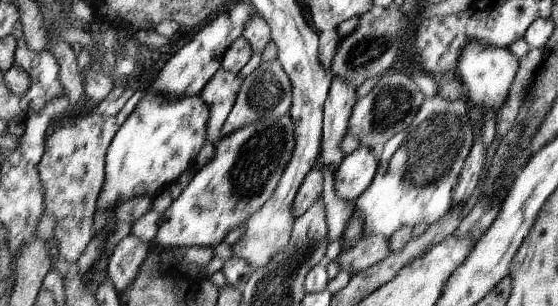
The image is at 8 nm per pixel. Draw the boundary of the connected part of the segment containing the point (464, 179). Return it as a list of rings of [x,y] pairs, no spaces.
[[[481,141],[473,146],[471,153],[463,164],[459,181],[452,193],[451,210],[453,206],[465,206],[467,199],[473,195],[473,191],[475,191],[479,179],[481,179],[481,171],[483,171],[483,165],[485,165],[486,155],[485,147],[483,147]]]

